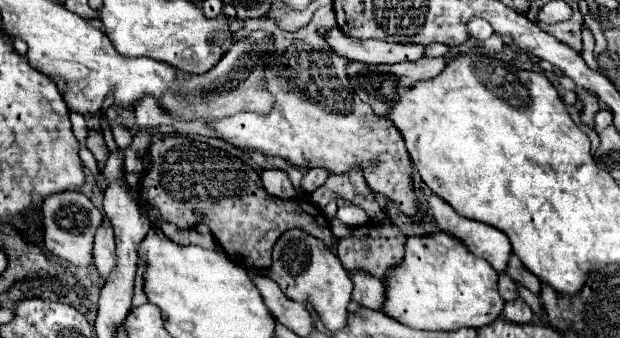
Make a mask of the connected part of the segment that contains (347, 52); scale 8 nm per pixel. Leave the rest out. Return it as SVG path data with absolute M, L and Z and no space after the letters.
M337 26L323 32L329 48L347 60L363 64L397 64L397 62L415 62L423 58L425 46L417 44L391 44L383 40L357 40L341 32Z

